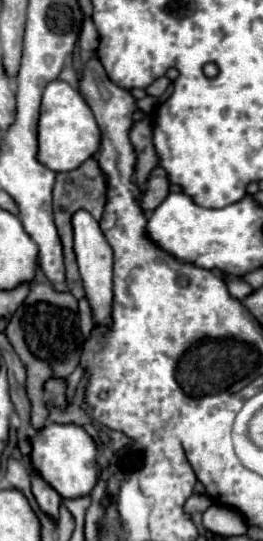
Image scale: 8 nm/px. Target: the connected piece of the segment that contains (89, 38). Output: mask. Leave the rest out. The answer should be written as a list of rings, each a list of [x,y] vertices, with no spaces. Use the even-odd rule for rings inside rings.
[[[85,18],[83,22],[83,30],[79,36],[79,50],[87,50],[87,52],[95,52],[99,44],[99,34],[95,30],[95,24],[91,18]]]

